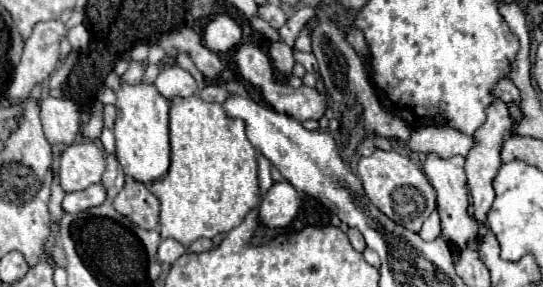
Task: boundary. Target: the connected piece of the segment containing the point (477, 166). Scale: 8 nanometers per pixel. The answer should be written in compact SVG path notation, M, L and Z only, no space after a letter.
M502 100L492 102L492 106L486 108L486 122L472 134L472 138L476 140L476 144L470 148L468 156L466 156L466 176L468 176L468 188L470 188L470 196L472 196L472 206L474 206L474 220L480 222L482 226L488 226L486 222L486 214L492 208L494 202L494 188L492 188L492 180L496 178L502 160L500 160L500 150L504 146L504 142L512 136L512 116L508 112L508 106Z

